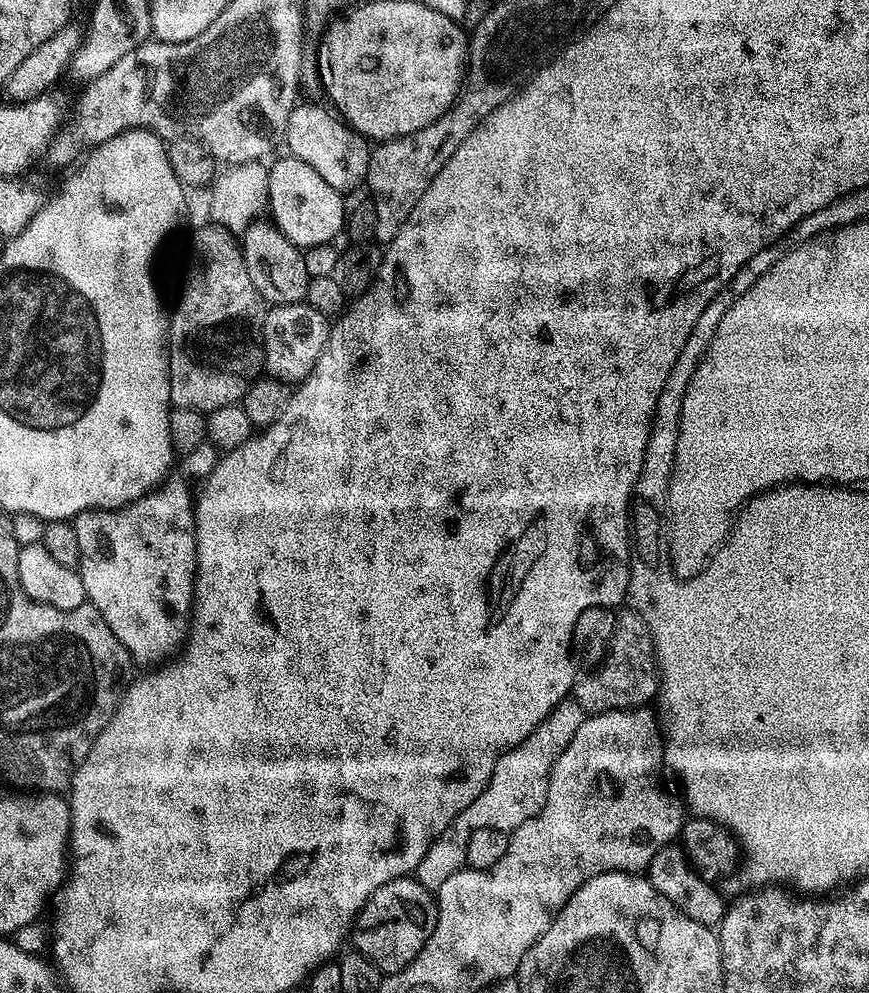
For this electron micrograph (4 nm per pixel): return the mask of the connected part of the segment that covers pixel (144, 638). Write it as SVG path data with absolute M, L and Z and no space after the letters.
M171 481L166 487L157 489L156 492L136 500L133 504L128 504L125 508L79 512L71 521L74 534L78 534L78 550L80 551L78 571L82 578L87 603L94 605L102 614L102 618L106 618L106 626L110 626L110 630L114 630L114 638L118 638L118 642L122 642L122 646L126 646L126 650L137 665L163 665L173 655L171 652L176 647L179 649L187 641L190 631L190 617L196 594L196 514L193 497L191 495L188 497L187 486L173 482Z

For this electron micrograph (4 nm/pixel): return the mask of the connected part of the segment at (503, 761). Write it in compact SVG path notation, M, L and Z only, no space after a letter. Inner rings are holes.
M576 699L563 700L525 740L500 755L494 766L494 774L490 774L490 782L486 782L486 790L482 790L482 794L478 794L478 798L474 798L474 802L470 802L470 806L466 806L466 810L462 810L462 814L458 814L454 822L446 826L446 830L442 830L430 850L426 850L426 858L418 862L414 878L421 886L439 890L450 874L467 865L467 843L474 830L492 827L510 834L522 826L522 822L530 822L530 818L540 815L546 802L548 779L554 762L562 750L570 746L570 738L574 738L578 726L582 726L585 715L584 707Z

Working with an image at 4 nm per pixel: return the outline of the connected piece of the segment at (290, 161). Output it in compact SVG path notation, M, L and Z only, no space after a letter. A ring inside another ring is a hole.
M291 154L283 155L277 155L268 168L271 223L301 250L333 243L337 239L335 236L344 232L344 196L334 190L334 186L328 185L314 169L306 166L306 162Z

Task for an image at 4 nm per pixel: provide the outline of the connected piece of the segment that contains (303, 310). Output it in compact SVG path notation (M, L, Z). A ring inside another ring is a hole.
M307 302L277 304L264 317L264 367L267 375L296 386L314 370L316 360L328 345L329 317L318 314Z

